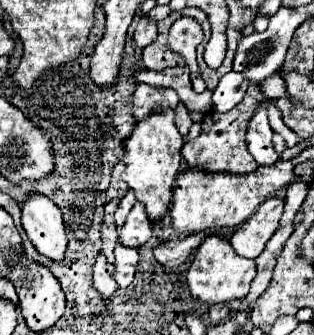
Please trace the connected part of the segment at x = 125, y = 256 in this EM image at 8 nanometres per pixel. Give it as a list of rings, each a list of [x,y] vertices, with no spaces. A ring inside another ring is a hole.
[[[118,244],[114,248],[114,256],[116,256],[114,278],[116,278],[120,288],[126,288],[126,286],[132,284],[132,278],[134,278],[134,270],[136,270],[136,264],[138,264],[138,250]]]

